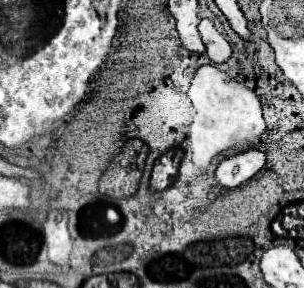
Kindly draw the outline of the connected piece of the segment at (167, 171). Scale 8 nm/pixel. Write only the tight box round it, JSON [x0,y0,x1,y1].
[150,149,184,191]

